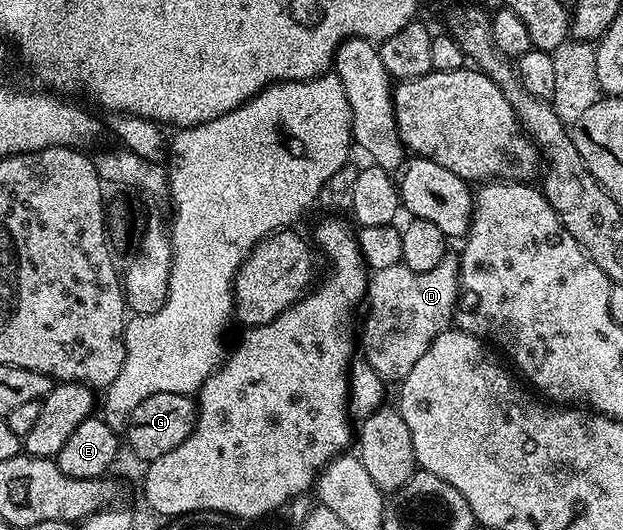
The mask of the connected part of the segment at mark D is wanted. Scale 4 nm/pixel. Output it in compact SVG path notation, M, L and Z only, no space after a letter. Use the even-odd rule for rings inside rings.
M445 253L443 260L438 264L434 264L434 268L430 268L430 272L414 272L409 266L403 264L394 268L382 268L375 271L369 277L368 289L366 291L366 307L368 311L364 314L364 352L362 358L368 362L369 368L373 369L384 380L396 378L395 380L403 380L410 372L410 368L414 368L414 364L418 364L418 360L422 360L422 356L426 352L426 348L430 348L430 344L434 344L434 340L438 340L438 336L443 330L449 329L453 325L454 315L456 313L456 299L460 296L460 260L455 253Z

